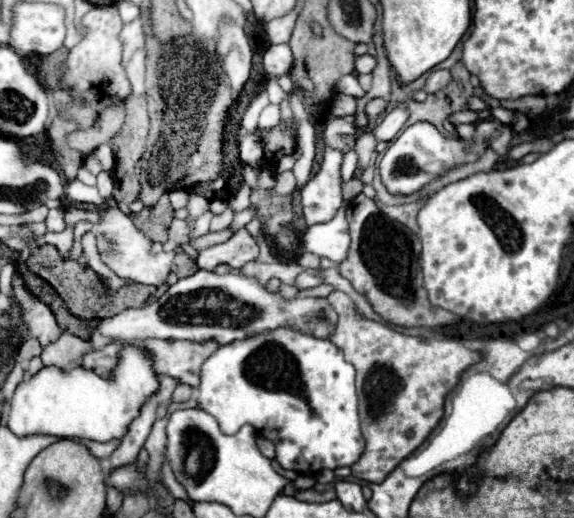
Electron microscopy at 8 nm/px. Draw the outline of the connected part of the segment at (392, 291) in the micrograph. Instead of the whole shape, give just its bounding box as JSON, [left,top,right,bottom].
[339,194,459,328]

